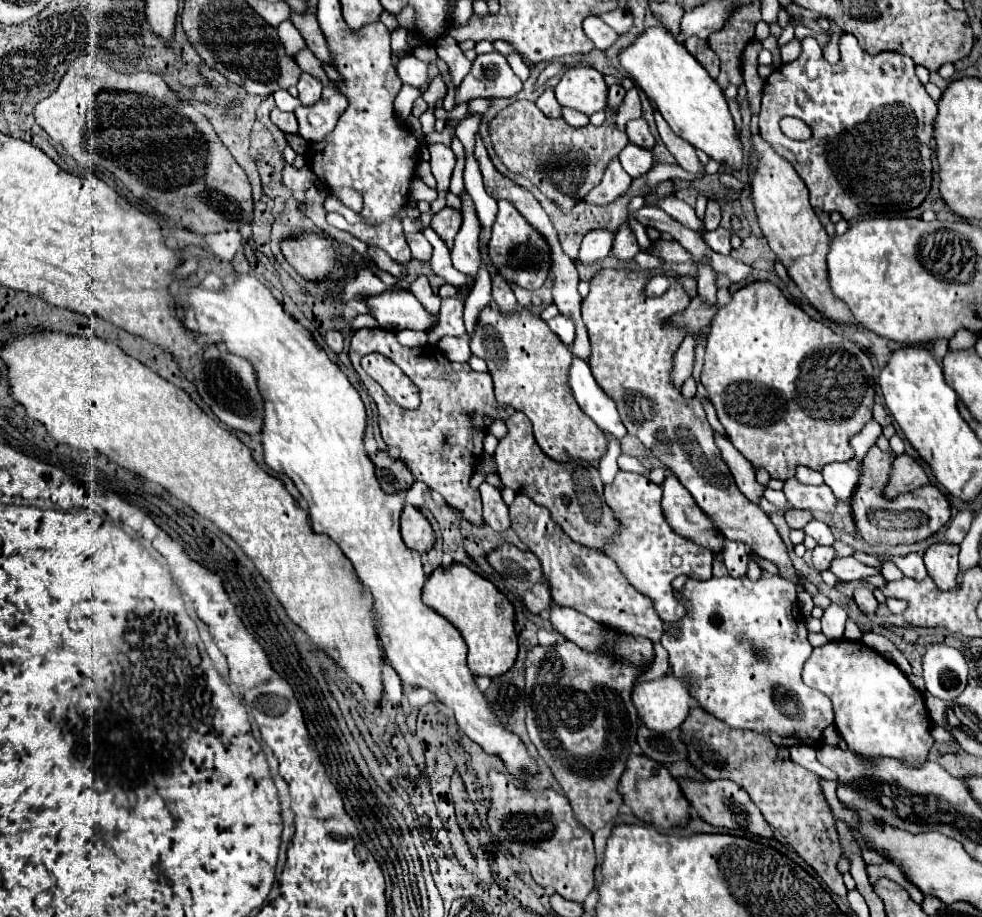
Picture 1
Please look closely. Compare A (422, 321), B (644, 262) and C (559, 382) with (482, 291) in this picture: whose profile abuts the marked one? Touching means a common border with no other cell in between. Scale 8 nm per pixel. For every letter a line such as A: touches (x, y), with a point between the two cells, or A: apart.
A: apart
B: apart
C: touches (477, 317)

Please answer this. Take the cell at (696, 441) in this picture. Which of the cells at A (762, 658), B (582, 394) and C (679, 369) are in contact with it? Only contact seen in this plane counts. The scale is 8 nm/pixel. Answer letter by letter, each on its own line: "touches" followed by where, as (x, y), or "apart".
A: touches (787, 579)
B: touches (608, 396)
C: touches (671, 366)

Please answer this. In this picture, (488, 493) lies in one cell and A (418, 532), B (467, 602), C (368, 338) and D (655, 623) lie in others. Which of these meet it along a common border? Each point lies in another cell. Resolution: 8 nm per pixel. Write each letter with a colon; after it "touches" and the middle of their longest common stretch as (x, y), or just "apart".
A: apart
B: apart
C: touches (481, 505)
D: touches (509, 516)

